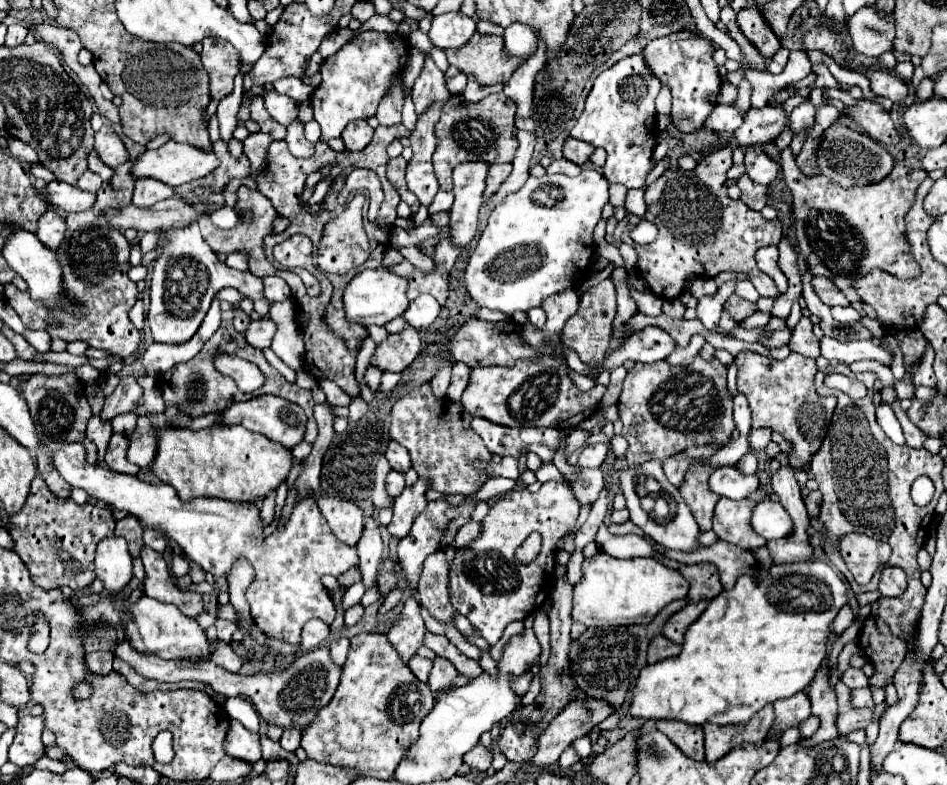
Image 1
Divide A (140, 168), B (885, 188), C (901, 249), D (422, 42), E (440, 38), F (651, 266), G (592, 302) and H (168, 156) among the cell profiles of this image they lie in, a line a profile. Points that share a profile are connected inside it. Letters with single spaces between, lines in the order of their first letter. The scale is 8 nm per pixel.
A H
B C
D
E
F
G

